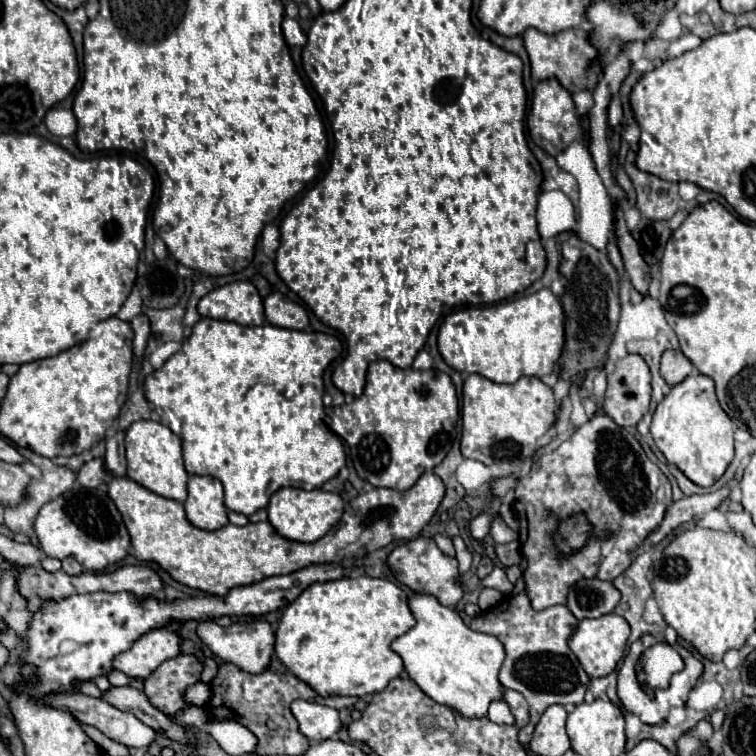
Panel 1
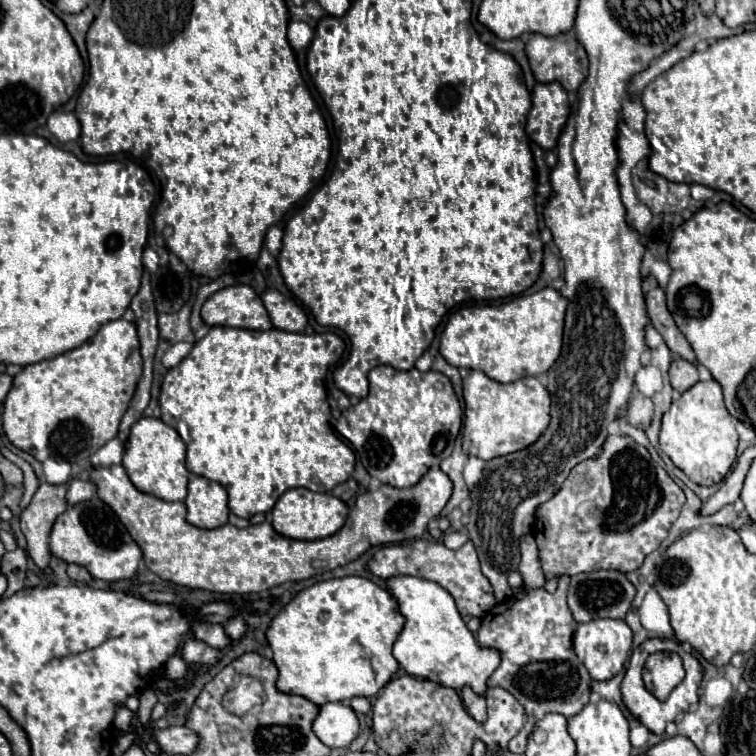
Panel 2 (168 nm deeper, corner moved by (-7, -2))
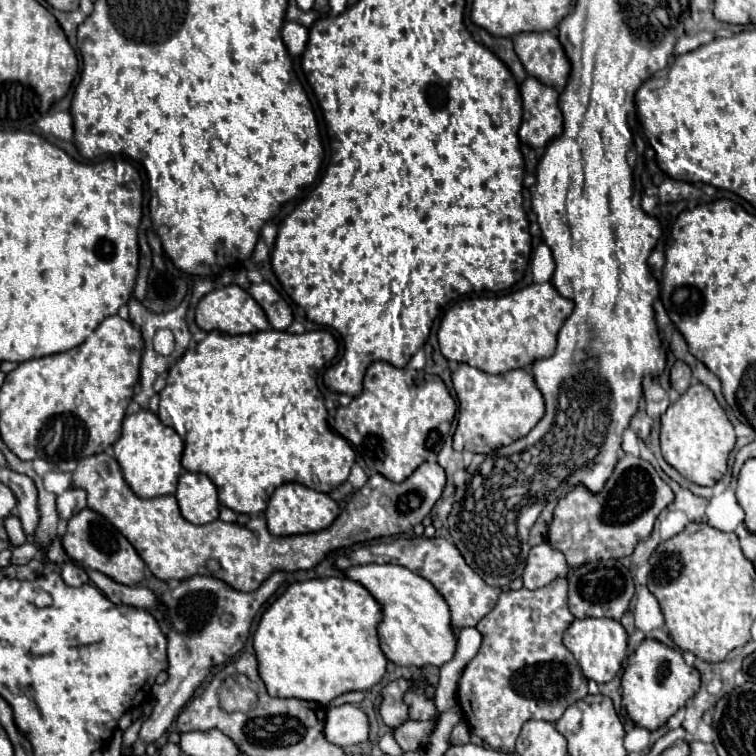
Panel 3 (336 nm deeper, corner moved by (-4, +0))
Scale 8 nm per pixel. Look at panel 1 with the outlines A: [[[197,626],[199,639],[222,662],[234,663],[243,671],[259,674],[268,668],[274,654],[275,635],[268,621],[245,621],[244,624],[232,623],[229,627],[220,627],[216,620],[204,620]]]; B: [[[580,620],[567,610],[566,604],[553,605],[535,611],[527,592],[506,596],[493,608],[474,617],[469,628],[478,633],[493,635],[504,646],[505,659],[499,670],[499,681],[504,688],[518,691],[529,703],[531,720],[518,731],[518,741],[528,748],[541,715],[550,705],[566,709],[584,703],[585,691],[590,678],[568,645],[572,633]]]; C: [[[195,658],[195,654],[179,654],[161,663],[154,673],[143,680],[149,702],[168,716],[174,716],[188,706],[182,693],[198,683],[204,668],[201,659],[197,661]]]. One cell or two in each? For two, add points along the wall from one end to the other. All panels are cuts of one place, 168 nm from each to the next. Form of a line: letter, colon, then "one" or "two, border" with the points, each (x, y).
A: one
B: one
C: one

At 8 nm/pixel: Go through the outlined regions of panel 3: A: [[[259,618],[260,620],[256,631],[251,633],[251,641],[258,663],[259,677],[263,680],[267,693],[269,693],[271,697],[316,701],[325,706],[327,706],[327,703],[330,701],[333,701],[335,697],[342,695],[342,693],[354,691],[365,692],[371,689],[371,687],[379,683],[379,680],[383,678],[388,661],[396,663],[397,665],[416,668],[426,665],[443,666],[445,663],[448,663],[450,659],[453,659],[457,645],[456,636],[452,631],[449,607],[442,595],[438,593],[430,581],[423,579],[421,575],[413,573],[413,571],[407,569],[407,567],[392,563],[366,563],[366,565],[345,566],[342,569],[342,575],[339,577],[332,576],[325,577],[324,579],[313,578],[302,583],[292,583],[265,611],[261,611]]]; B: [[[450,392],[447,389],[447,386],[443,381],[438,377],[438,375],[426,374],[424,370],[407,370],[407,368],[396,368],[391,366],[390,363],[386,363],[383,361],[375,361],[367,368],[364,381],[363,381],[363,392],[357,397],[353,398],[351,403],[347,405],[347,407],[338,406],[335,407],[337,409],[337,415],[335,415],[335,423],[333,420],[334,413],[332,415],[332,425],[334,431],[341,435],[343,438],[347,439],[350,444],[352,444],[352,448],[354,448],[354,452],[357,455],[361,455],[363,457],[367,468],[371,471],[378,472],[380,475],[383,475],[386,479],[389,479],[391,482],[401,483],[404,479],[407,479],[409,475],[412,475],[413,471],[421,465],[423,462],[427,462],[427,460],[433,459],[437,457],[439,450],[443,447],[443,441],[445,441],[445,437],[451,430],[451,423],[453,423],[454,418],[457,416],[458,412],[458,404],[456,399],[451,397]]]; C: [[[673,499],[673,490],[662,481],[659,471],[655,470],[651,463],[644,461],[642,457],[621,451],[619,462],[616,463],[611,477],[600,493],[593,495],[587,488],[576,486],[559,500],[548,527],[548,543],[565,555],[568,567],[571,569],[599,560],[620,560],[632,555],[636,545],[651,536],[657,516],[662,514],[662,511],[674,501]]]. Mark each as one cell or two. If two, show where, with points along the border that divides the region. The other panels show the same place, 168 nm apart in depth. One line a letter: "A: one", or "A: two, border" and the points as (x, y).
A: two, border (341, 575), (356, 580), (380, 606), (376, 634), (380, 649), (388, 660)
B: one
C: one

